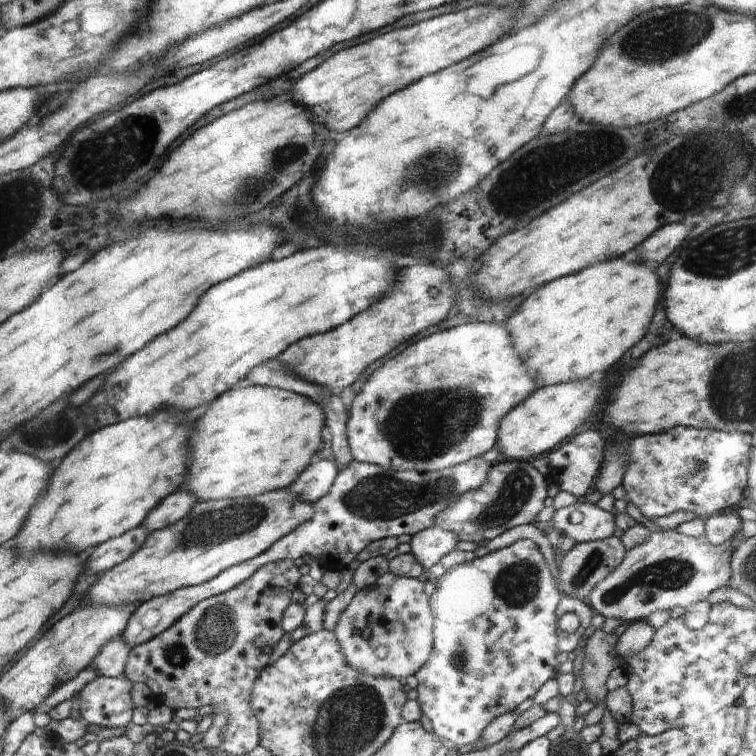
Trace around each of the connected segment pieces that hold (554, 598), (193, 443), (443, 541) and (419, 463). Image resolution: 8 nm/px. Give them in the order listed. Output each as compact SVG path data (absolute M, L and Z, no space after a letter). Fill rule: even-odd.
M519 539L503 549L492 551L483 557L459 564L451 568L447 573L444 573L437 581L435 582L435 590L429 597L430 608L433 614L434 650L432 650L432 654L424 663L424 666L415 674L418 679L417 700L421 706L421 711L430 720L434 734L437 734L442 741L448 739L458 744L459 747L468 746L468 744L474 744L481 738L483 730L497 716L514 711L518 704L524 702L526 698L533 698L540 686L546 684L550 678L555 678L558 675L560 663L556 659L556 655L559 654L557 647L557 622L559 616L555 612L562 594L559 593L557 582L552 573L550 573L550 568L546 565L538 545L532 539Z
M242 384L228 389L210 404L204 416L200 416L193 424L193 431L189 436L189 468L184 488L190 491L200 501L215 501L218 499L235 499L242 497L255 497L265 492L275 490L288 490L289 486L298 478L298 475L318 456L320 448L326 444L325 416L321 408L308 397L287 391L278 387L256 386Z
M438 525L422 529L410 540L411 553L428 570L438 564L443 556L456 549L459 538L451 530L444 530Z
M478 321L438 331L418 340L418 342L414 342L414 344L403 349L402 352L396 354L393 358L386 360L384 364L368 377L364 387L354 397L352 406L349 408L350 418L347 421L347 439L351 454L354 456L354 460L358 462L378 465L384 470L418 471L419 473L453 467L473 458L480 457L495 446L498 425L502 417L506 413L509 413L514 406L518 406L519 402L522 402L539 386L535 380L535 374L520 360L519 354L509 339L509 334L504 324Z

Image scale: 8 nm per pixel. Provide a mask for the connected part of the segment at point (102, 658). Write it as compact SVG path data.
M122 633L114 636L94 657L92 664L97 674L105 677L117 677L124 674L125 664L134 647L131 642L125 641Z

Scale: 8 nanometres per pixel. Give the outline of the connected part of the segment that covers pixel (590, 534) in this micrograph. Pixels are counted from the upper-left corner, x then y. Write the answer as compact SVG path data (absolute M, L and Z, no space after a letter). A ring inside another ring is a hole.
M575 503L555 510L548 524L575 543L601 541L616 530L615 511L604 511L596 504Z

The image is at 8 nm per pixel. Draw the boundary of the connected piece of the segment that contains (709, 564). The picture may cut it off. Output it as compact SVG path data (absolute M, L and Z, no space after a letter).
M675 530L651 532L640 546L625 551L623 562L608 576L605 576L591 591L588 605L606 619L618 619L620 623L646 621L655 610L670 611L674 607L688 608L698 600L708 596L721 586L729 586L731 577L731 554L735 550L734 541L728 539L722 544L712 544L706 535L689 537Z

